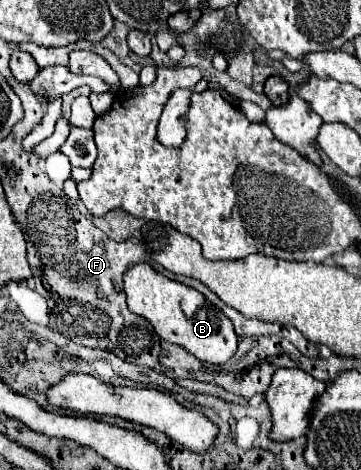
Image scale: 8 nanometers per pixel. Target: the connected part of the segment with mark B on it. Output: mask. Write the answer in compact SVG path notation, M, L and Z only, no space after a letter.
M137 262L123 274L123 290L129 310L147 318L163 340L179 344L199 360L211 364L225 364L235 354L237 334L231 320L195 288L165 278L147 262Z

